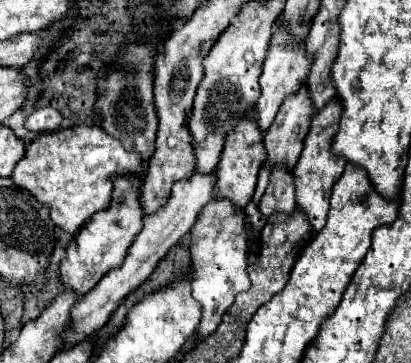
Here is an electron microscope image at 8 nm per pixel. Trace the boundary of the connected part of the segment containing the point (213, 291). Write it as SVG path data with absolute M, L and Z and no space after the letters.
M228 200L208 202L192 228L190 254L192 254L192 296L202 306L202 318L198 328L192 332L188 340L202 342L218 328L222 314L230 308L236 294L250 288L250 280L246 274L248 262L246 262L244 214L238 212Z

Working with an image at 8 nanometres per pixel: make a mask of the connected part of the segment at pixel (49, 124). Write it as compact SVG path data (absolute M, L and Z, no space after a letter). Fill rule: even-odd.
M38 108L26 118L24 126L30 132L48 132L48 130L56 130L60 122L62 122L62 116L54 108Z

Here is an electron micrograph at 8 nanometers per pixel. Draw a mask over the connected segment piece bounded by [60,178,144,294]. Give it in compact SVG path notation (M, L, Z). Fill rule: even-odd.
M114 180L114 200L106 212L98 212L94 220L86 222L86 228L74 236L74 240L66 248L66 258L60 264L60 278L64 286L72 288L74 292L86 294L90 292L100 278L122 264L126 250L130 248L134 236L142 230L142 208L140 208L140 180Z

